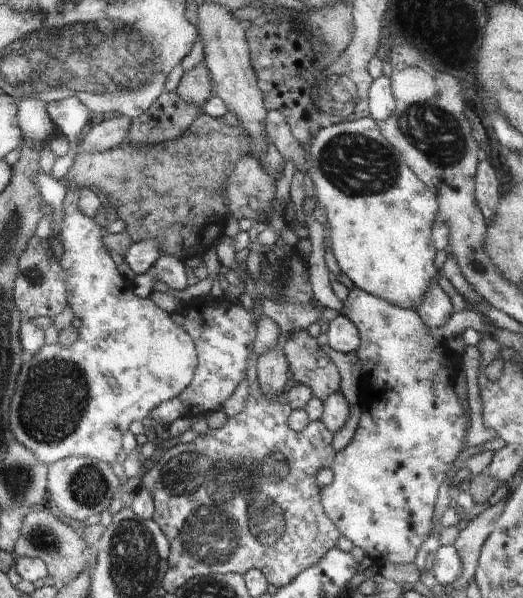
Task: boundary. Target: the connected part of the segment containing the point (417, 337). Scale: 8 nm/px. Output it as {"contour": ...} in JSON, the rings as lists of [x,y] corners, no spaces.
{"contour":[[[358,287],[349,290],[342,306],[342,316],[357,326],[361,336],[361,348],[356,356],[361,368],[362,412],[352,440],[333,461],[334,480],[321,489],[322,503],[341,535],[377,563],[412,564],[420,544],[432,532],[438,488],[458,456],[468,428],[468,406],[462,410],[455,392],[462,356],[442,340],[434,340],[429,327],[415,310],[394,306]]]}

